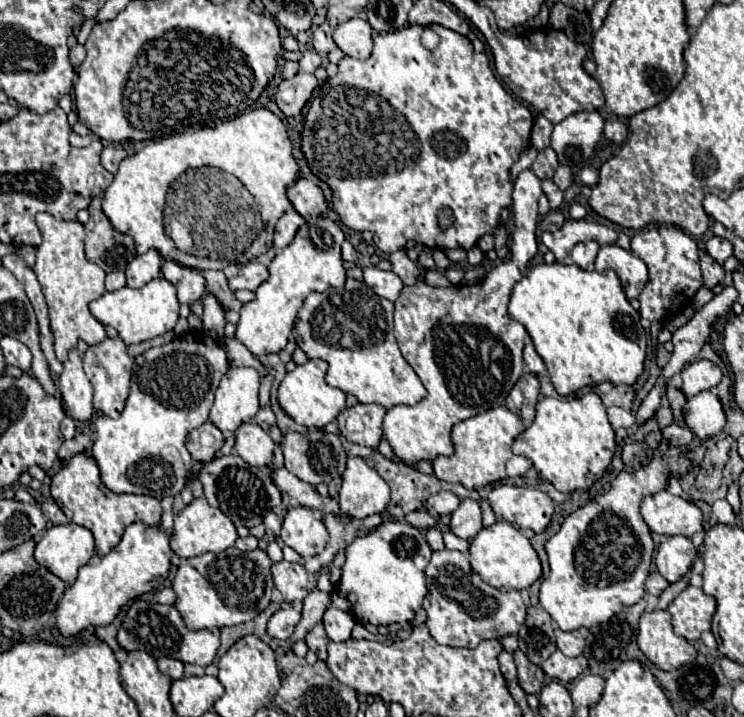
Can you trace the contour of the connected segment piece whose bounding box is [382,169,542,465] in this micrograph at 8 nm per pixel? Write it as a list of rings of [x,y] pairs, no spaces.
[[[522,171],[518,179],[514,181],[514,233],[512,233],[512,259],[504,261],[500,265],[494,265],[490,273],[484,277],[484,281],[476,285],[454,285],[454,287],[430,287],[422,279],[412,285],[404,287],[398,299],[394,301],[394,329],[396,329],[396,341],[400,345],[402,357],[408,361],[408,365],[416,371],[422,385],[426,387],[428,395],[418,401],[416,405],[394,405],[384,415],[384,437],[390,441],[396,457],[408,465],[414,465],[420,459],[432,461],[438,455],[452,455],[454,447],[450,441],[450,431],[456,423],[474,417],[478,413],[484,413],[492,407],[504,405],[510,389],[516,385],[516,381],[524,373],[524,361],[522,361],[522,347],[528,338],[524,325],[518,321],[512,321],[508,317],[508,301],[510,293],[516,281],[522,279],[524,269],[528,261],[536,255],[538,243],[536,243],[536,219],[538,219],[538,199],[542,195],[540,179],[530,171]]]

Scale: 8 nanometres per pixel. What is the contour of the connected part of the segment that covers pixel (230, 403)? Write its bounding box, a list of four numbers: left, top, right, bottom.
[210,367,260,433]

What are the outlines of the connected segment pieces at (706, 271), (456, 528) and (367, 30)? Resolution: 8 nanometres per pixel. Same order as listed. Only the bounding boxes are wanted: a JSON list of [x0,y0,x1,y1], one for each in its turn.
[[700,253,724,289],[450,499,482,541],[334,17,372,59]]

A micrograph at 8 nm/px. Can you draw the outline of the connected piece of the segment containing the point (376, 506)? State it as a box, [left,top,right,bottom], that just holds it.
[338,457,390,519]

